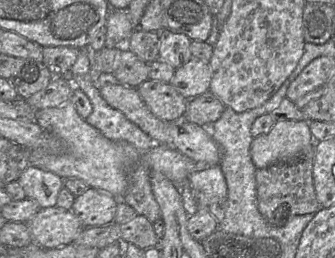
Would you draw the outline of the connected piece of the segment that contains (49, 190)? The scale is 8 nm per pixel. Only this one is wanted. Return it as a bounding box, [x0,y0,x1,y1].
[18,165,64,208]

